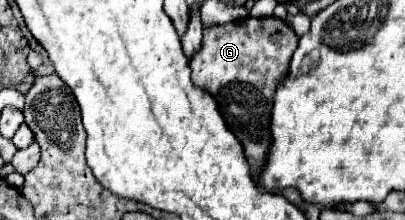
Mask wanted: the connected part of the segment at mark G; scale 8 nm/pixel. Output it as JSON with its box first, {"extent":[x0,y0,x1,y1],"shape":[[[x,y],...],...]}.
{"extent":[190,17,298,181],"shape":[[[246,17],[206,29],[202,47],[190,61],[192,83],[206,89],[216,99],[228,129],[244,145],[244,153],[256,181],[260,179],[268,161],[274,93],[280,81],[286,77],[290,57],[298,47],[298,35],[292,31],[292,27],[286,21],[274,19],[276,17],[266,17],[266,21],[258,21],[254,17]]]}

